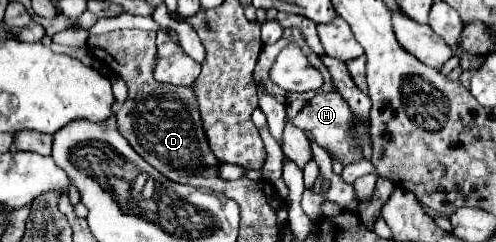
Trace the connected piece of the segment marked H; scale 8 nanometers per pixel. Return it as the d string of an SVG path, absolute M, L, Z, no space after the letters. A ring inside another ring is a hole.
M331 91L331 93L317 93L311 101L307 101L307 105L293 117L293 119L287 119L289 123L293 123L295 127L299 129L305 129L305 131L311 131L315 141L327 149L335 159L339 159L343 165L349 165L349 163L355 163L359 159L363 159L363 153L359 149L359 143L355 139L355 135L349 131L351 129L351 123L355 121L351 109L347 107L345 99L341 97L339 91Z

